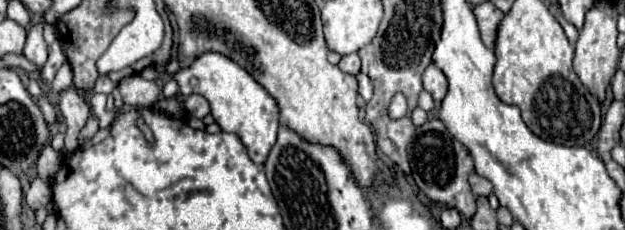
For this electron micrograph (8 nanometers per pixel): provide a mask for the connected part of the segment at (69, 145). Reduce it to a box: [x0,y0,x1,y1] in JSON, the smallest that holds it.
[59,89,91,155]

